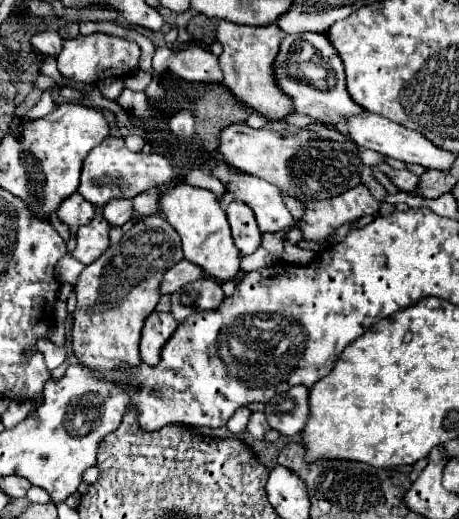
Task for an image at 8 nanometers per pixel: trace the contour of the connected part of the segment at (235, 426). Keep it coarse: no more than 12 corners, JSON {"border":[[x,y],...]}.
{"border":[[250,408],[236,410],[228,420],[228,430],[232,434],[244,432]]}

